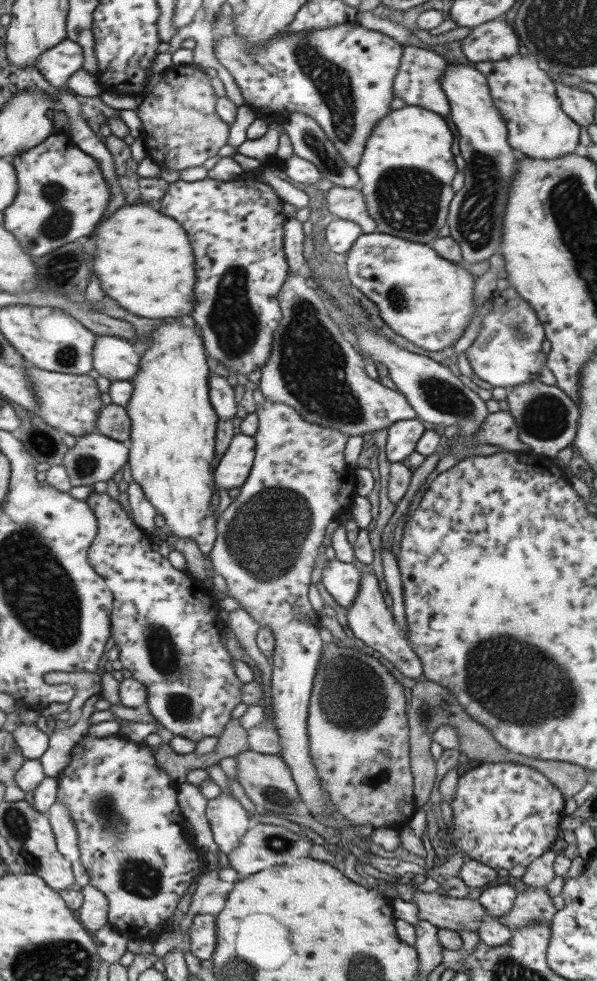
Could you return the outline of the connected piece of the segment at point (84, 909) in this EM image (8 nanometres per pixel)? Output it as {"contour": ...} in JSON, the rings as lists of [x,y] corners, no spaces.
{"contour":[[[94,886],[82,887],[81,894],[84,896],[82,907],[78,910],[78,918],[80,923],[88,932],[100,930],[104,926],[109,925],[108,912],[109,903],[106,897],[98,888]]]}

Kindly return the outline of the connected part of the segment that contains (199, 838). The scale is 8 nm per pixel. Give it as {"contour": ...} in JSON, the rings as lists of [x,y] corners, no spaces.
{"contour":[[[184,781],[177,785],[177,800],[183,815],[192,826],[196,847],[211,853],[218,853],[219,847],[218,844],[215,844],[205,813],[208,799],[202,795],[200,787]]]}

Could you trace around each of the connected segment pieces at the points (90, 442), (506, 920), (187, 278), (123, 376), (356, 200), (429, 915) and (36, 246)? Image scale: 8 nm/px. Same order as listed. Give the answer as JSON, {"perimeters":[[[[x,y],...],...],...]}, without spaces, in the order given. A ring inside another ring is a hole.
{"perimeters":[[[[95,432],[77,438],[77,444],[68,448],[62,465],[72,486],[92,486],[98,481],[108,482],[128,463],[128,456],[127,443]]],[[[530,887],[518,893],[510,912],[496,920],[510,931],[534,924],[551,927],[553,917],[557,912],[553,903],[547,889]]],[[[143,202],[126,204],[116,210],[94,234],[94,272],[100,276],[104,292],[136,316],[146,318],[182,318],[194,310],[196,261],[188,233],[174,218],[154,210]]],[[[96,335],[92,350],[93,368],[112,381],[130,381],[139,372],[140,354],[134,345],[118,336]]],[[[334,185],[326,194],[326,203],[333,218],[354,221],[362,227],[362,232],[364,233],[376,232],[376,221],[368,213],[368,207],[366,207],[366,201],[364,201],[360,186],[344,188]]],[[[417,890],[412,902],[418,905],[421,920],[426,920],[439,929],[477,932],[481,923],[489,915],[479,900],[442,897]]],[[[52,133],[38,146],[10,159],[18,181],[14,202],[3,210],[2,226],[12,233],[31,256],[44,256],[52,250],[88,236],[110,205],[110,186],[96,160],[82,152],[70,134]]]]}

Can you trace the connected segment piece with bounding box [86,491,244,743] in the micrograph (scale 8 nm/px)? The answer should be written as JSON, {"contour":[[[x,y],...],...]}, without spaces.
{"contour":[[[94,491],[86,502],[96,515],[98,525],[98,534],[88,550],[88,562],[108,582],[106,586],[110,586],[110,592],[114,594],[110,634],[120,650],[118,659],[146,686],[149,712],[164,726],[165,732],[196,743],[206,736],[218,738],[231,720],[232,710],[242,702],[244,683],[238,679],[233,658],[221,642],[221,608],[217,597],[210,594],[203,580],[196,581],[152,550],[151,536],[142,531],[121,504],[106,492]]]}

